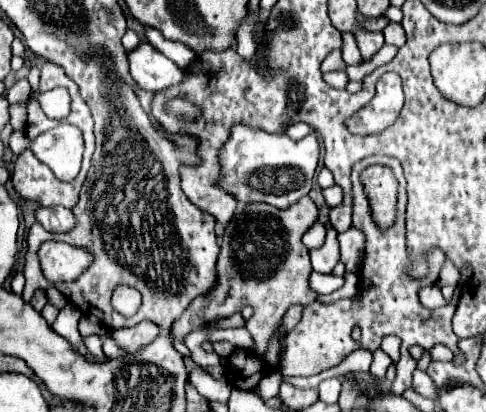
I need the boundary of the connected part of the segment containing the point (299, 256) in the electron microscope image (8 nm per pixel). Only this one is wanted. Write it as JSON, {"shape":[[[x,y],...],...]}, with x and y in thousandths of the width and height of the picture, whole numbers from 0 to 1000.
{"shape":[[[621,478],[593,507],[568,507],[543,493],[510,493],[486,507],[486,527],[465,546],[453,619],[444,638],[444,692],[436,711],[395,731],[374,769],[354,789],[354,813],[374,823],[395,799],[440,779],[449,769],[473,769],[502,740],[523,745],[523,765],[510,779],[510,803],[523,818],[527,857],[543,862],[551,823],[564,813],[580,765],[597,740],[646,735],[658,716],[638,697],[638,614],[621,590],[621,570],[650,541],[654,507],[638,478]]]}

